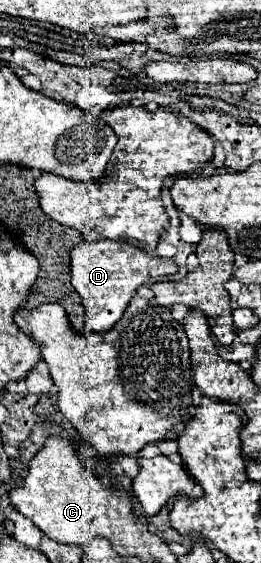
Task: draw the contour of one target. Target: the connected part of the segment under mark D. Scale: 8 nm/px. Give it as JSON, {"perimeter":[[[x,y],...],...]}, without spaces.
{"perimeter":[[[110,239],[80,243],[80,247],[76,247],[72,253],[70,265],[72,265],[70,275],[72,275],[74,289],[80,293],[84,303],[84,327],[86,327],[84,334],[110,331],[110,327],[116,325],[124,315],[138,287],[150,281],[156,283],[156,281],[170,279],[178,273],[174,261],[162,257],[150,257],[130,243],[110,241]]]}

